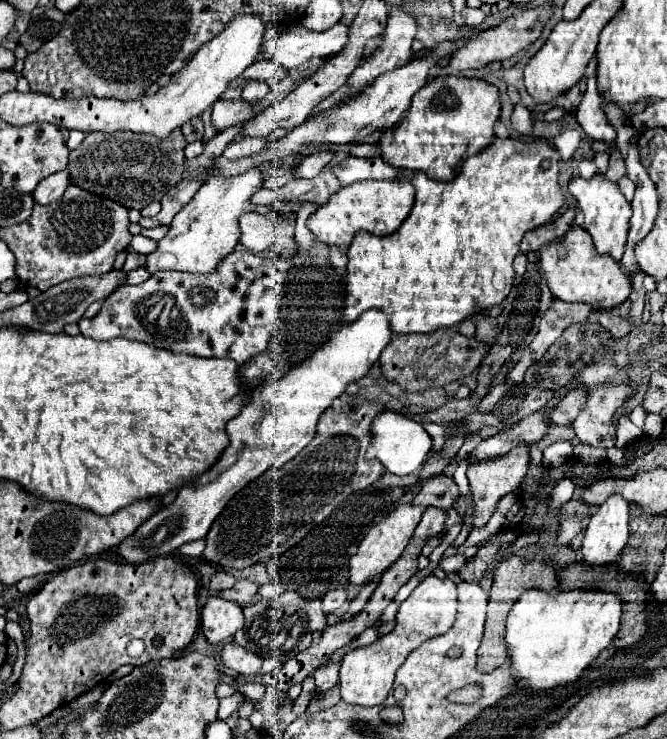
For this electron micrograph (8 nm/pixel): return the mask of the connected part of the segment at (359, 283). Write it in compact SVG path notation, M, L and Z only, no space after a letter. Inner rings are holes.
M496 137L488 149L464 161L454 181L442 183L428 179L424 173L414 173L416 201L400 229L386 237L358 233L346 251L348 293L342 321L352 323L364 311L380 309L396 335L434 333L436 329L456 327L480 311L500 305L512 289L512 261L520 251L524 233L550 223L564 205L564 193L558 185L558 161L556 149L544 139L526 139L524 143L520 139Z

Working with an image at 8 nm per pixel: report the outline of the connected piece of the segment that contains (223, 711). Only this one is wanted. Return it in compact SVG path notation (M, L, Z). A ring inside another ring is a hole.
M234 693L232 697L220 699L220 707L218 707L218 719L228 719L234 711L238 711L238 707L244 703L240 693Z

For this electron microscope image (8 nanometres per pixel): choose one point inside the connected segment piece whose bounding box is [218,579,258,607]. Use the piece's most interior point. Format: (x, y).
(244, 590)

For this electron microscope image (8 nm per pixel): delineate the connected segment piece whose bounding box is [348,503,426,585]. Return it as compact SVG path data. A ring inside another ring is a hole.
M400 503L382 523L376 523L368 533L366 537L362 539L360 547L358 547L358 553L350 559L350 567L348 567L348 573L350 573L350 583L352 585L366 585L368 581L372 581L376 575L384 573L392 563L396 563L396 559L402 555L402 551L406 549L410 537L414 535L414 529L416 525L420 523L420 517L426 509L424 507L414 507L410 503Z

